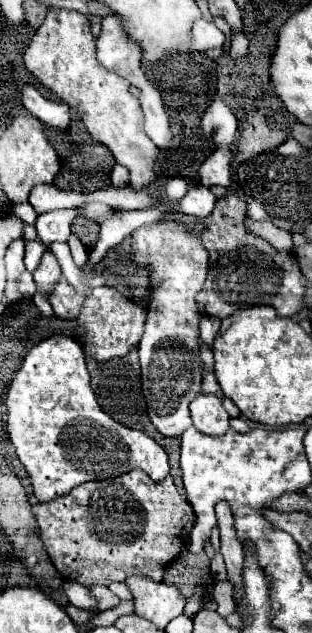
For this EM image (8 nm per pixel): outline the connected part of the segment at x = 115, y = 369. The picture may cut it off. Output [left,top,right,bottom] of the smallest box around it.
[85,350,185,494]

